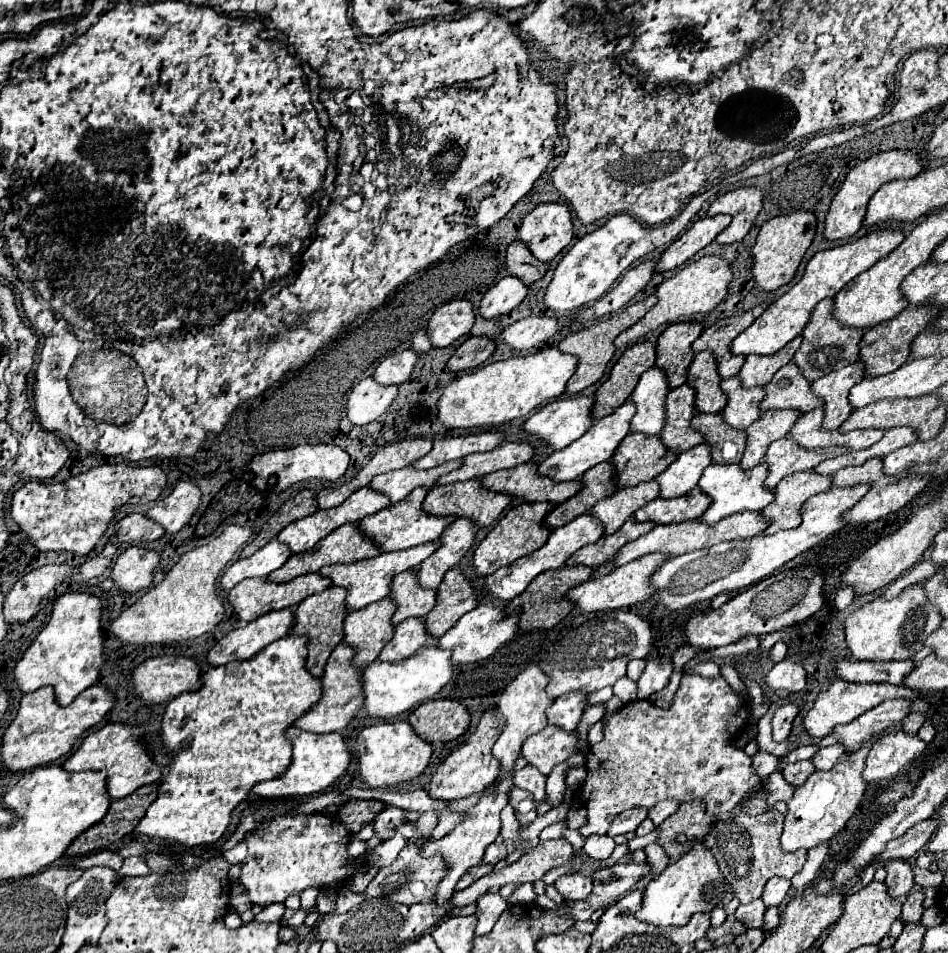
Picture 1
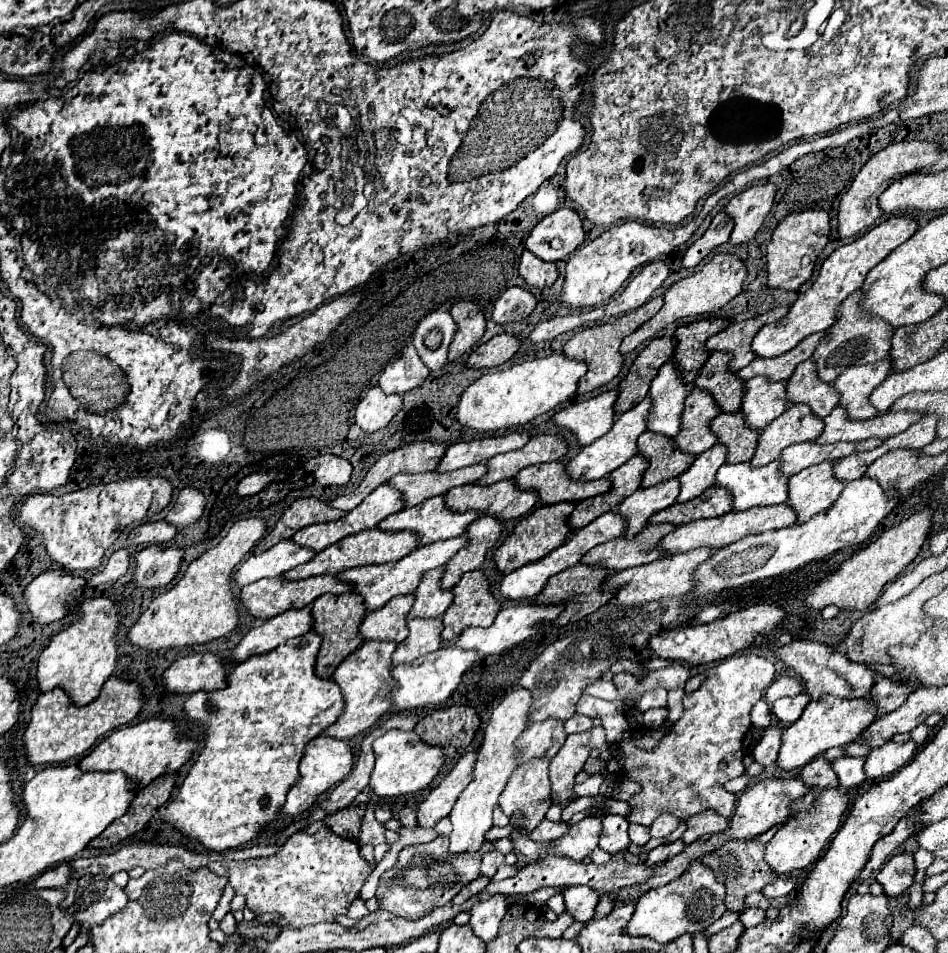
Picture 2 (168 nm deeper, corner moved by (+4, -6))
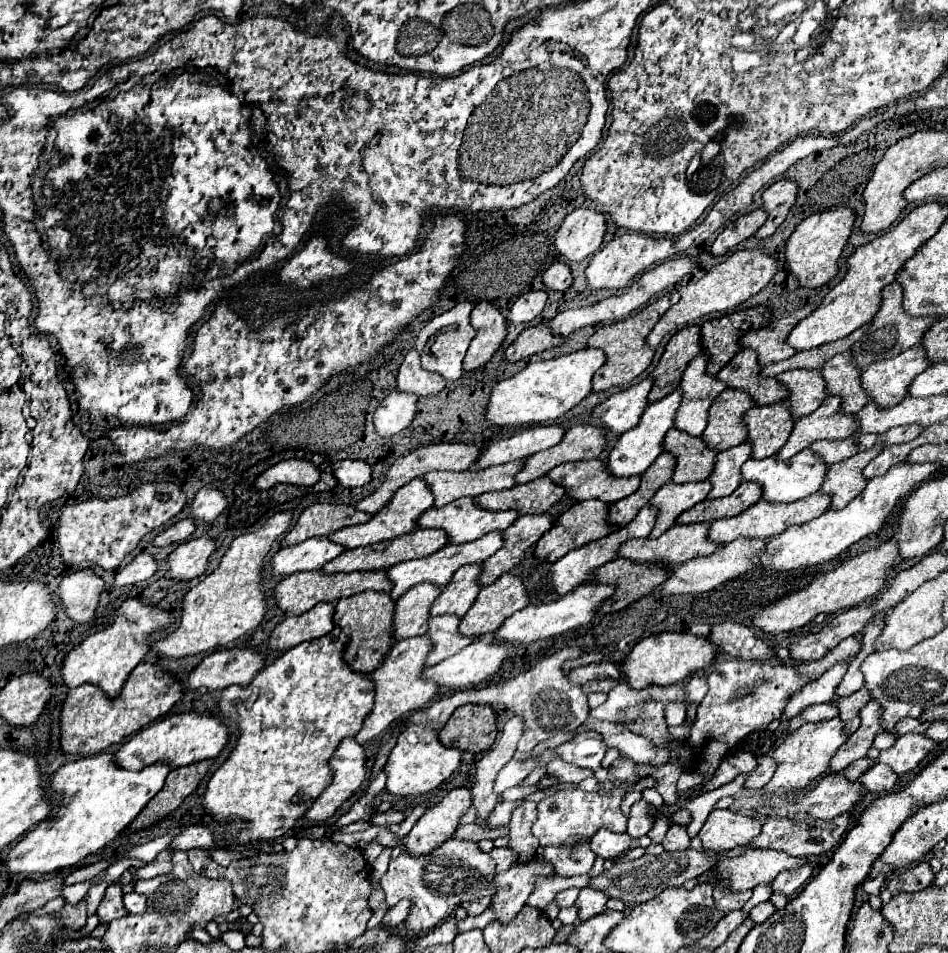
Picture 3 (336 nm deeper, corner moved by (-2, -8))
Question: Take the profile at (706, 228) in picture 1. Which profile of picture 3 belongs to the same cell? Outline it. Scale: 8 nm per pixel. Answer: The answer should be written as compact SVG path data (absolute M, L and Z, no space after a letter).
M756 209L748 215L738 217L736 221L732 221L712 243L710 253L712 255L724 255L728 249L732 249L734 245L738 245L740 241L752 237L756 233L756 229L766 221L766 213L764 209Z

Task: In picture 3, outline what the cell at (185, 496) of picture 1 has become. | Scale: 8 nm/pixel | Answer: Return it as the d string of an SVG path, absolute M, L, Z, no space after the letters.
M200 489L190 505L190 513L196 521L212 523L224 509L228 507L228 501L222 491L218 489Z

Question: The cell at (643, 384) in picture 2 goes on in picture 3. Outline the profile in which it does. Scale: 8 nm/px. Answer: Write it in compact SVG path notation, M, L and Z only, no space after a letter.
M700 325L684 327L676 335L670 337L658 365L652 371L654 377L654 389L650 391L650 401L654 403L668 393L676 391L680 385L680 377L688 365L690 359L694 359L702 351L700 345Z

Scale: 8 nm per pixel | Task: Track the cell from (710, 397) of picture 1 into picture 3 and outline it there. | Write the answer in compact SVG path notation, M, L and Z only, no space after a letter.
M752 349L736 353L736 357L730 359L716 377L732 389L746 391L758 407L778 403L786 397L786 389L782 389L778 379L760 377L760 365L756 363L756 353Z

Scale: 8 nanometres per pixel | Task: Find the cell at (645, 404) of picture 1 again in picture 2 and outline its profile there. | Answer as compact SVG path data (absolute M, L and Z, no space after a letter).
M668 361L664 367L660 367L660 373L656 375L656 379L652 381L652 387L650 387L650 397L654 401L654 407L652 407L652 415L648 417L648 431L676 437L680 433L680 417L684 411L684 401L694 389L696 389L694 383L684 383L678 365L674 365L672 361Z

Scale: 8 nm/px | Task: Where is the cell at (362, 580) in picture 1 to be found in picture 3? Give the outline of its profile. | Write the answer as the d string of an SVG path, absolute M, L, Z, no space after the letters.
M494 531L494 533L486 533L478 541L470 541L470 543L462 543L462 545L448 543L442 549L438 549L438 553L432 553L426 559L422 557L422 559L402 561L402 563L386 569L386 577L394 585L392 591L390 591L390 597L392 597L392 601L398 601L402 593L406 593L410 587L414 587L422 581L430 581L434 585L446 585L458 567L468 565L468 563L480 563L480 561L488 559L490 555L494 555L500 547L502 547L502 535L500 535L500 531Z

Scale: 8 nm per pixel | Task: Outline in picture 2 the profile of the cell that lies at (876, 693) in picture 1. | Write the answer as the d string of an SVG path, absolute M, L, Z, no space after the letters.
M822 699L820 703L810 701L802 717L790 727L786 727L786 731L782 733L782 747L780 747L776 765L782 771L802 769L826 749L854 741L860 733L868 729L874 717L876 715L872 715L872 703L868 703L868 699L850 699L850 701L848 699Z

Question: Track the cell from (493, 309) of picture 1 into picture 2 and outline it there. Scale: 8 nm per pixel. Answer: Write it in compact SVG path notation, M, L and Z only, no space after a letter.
M510 287L496 301L494 311L492 311L492 321L500 323L500 325L512 323L512 321L522 321L534 311L536 303L538 301L530 291L526 291L522 287Z

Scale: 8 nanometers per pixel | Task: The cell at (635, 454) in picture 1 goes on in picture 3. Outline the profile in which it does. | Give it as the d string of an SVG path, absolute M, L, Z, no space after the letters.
M670 429L662 441L662 447L676 457L676 469L672 477L674 483L702 481L712 473L716 451L706 447L700 437Z

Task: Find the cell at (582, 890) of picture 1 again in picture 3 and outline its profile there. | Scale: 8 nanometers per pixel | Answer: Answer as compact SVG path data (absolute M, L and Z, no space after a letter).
M590 887L582 889L580 895L578 895L578 901L576 901L578 919L586 921L586 919L602 913L606 901L608 901L608 897L602 891L596 891L596 889L590 889Z

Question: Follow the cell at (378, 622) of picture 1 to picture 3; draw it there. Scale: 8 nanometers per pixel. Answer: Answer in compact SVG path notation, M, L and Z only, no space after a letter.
M420 583L420 585L414 585L396 601L396 611L394 611L394 621L392 621L394 641L426 635L428 609L440 591L442 587L436 587L432 583Z

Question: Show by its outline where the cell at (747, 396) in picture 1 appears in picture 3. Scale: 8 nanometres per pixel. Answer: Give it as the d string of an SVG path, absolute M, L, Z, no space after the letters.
M796 369L796 371L786 371L776 377L782 387L788 391L788 397L784 403L790 409L790 415L794 419L800 419L820 407L820 403L828 397L824 389L824 379L818 369Z

